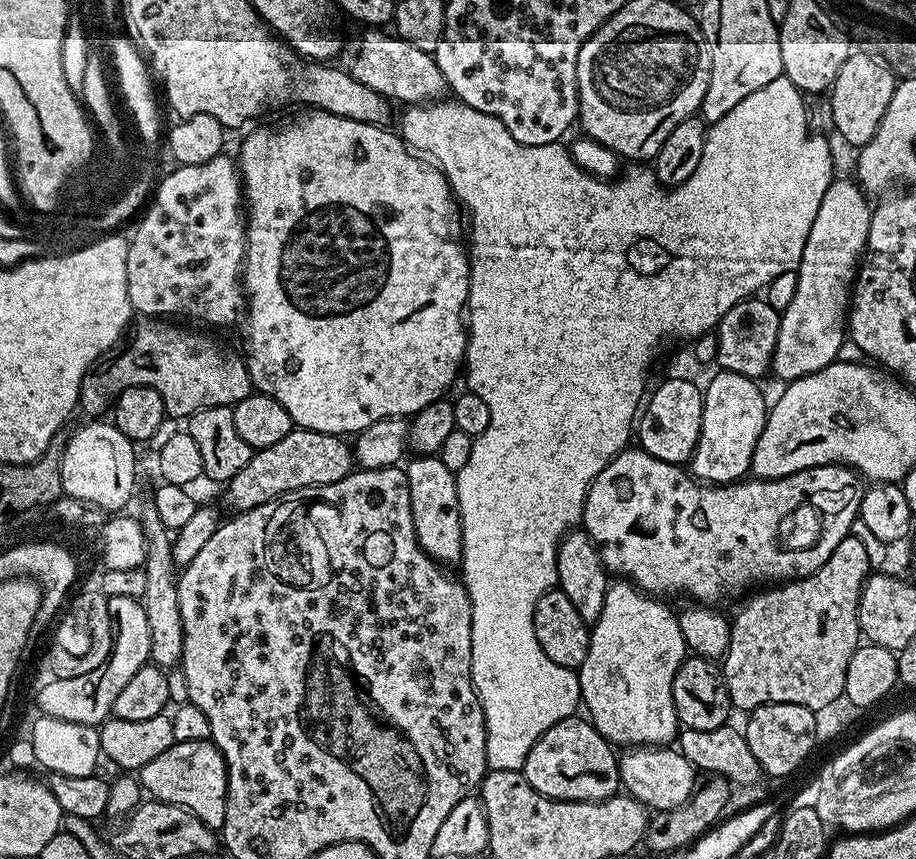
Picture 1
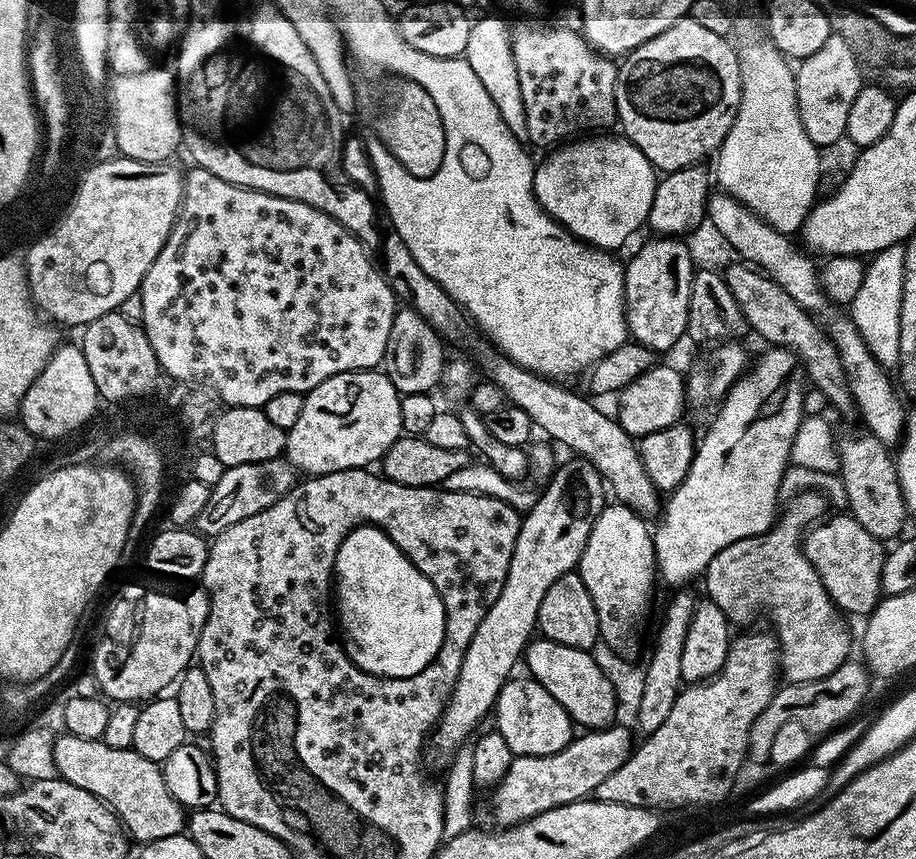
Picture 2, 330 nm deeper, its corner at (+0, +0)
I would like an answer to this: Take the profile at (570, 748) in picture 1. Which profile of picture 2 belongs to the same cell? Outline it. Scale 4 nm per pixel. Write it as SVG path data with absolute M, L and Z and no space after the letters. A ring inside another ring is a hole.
M527 674L513 675L501 686L496 695L495 712L495 731L502 734L513 757L556 754L574 739L574 725L566 710L562 710L555 698Z

